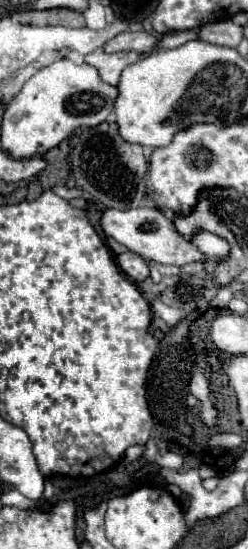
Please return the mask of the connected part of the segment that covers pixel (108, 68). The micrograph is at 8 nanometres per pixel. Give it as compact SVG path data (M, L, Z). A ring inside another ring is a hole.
M101 49L85 55L85 63L97 67L101 79L109 85L117 85L119 77L123 73L123 69L135 61L139 61L145 53L137 53L137 51L121 51L121 53L103 53Z

